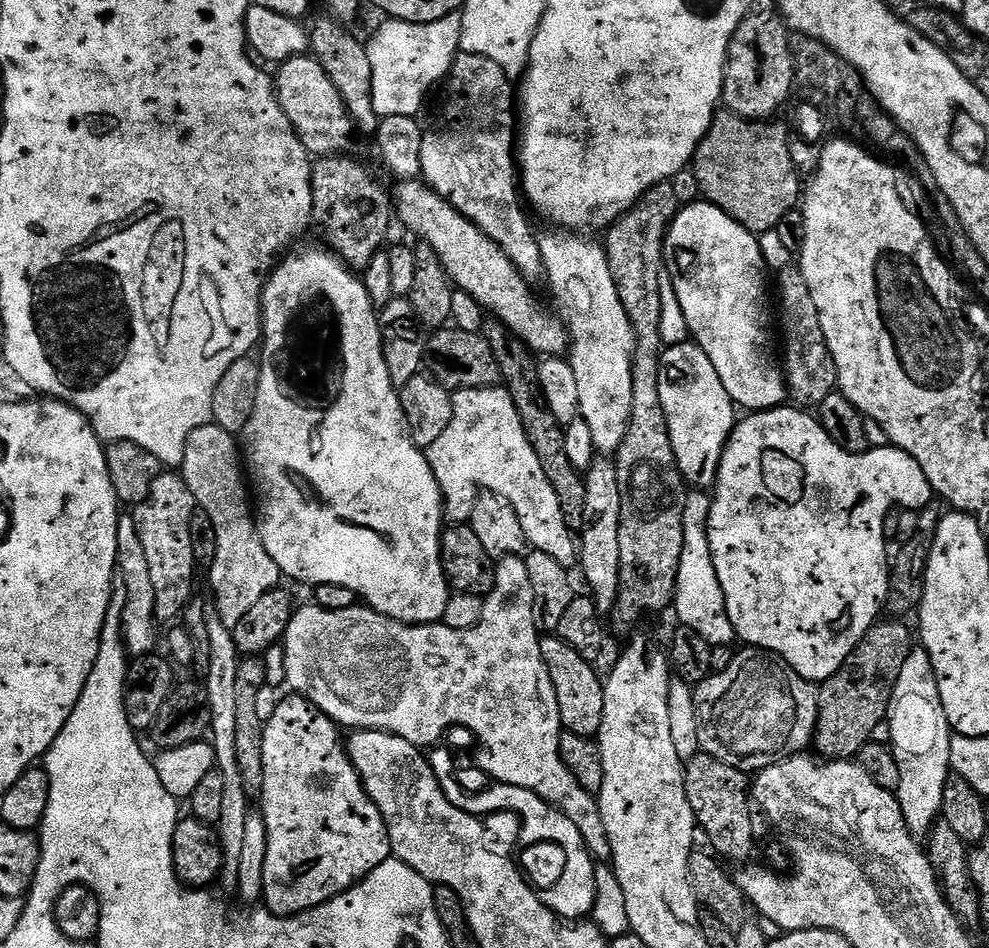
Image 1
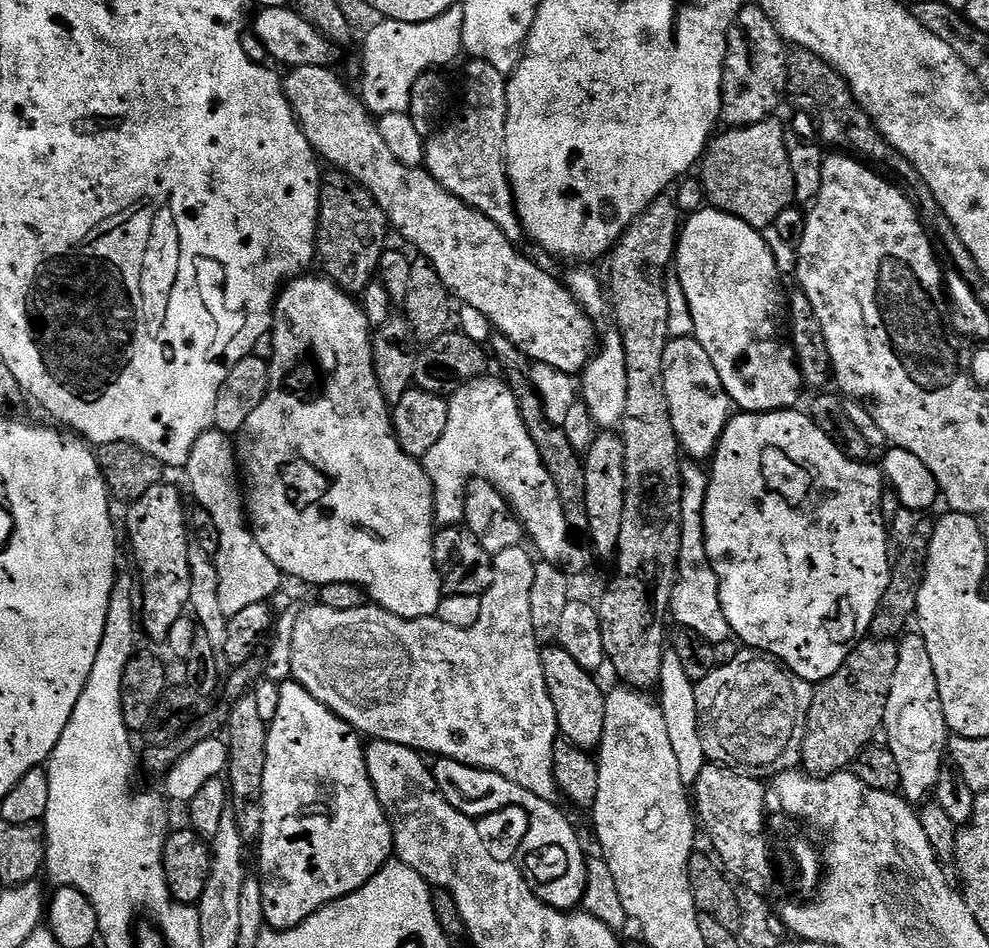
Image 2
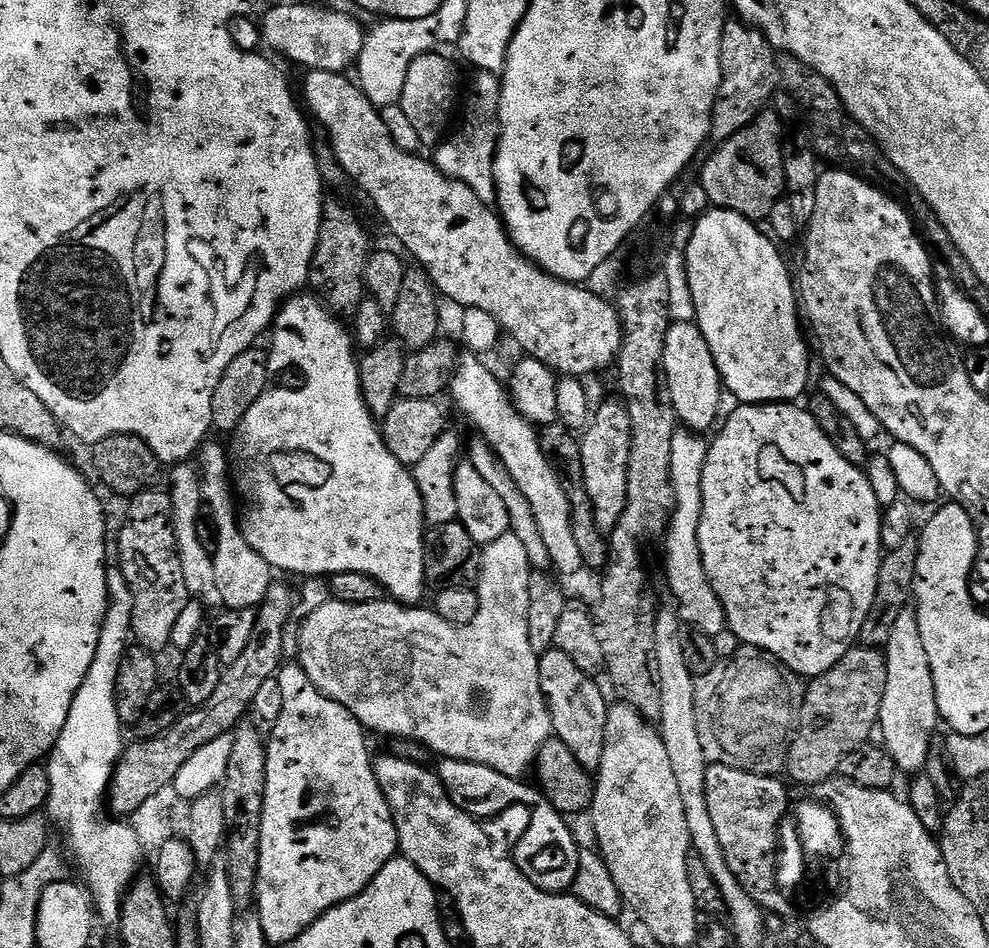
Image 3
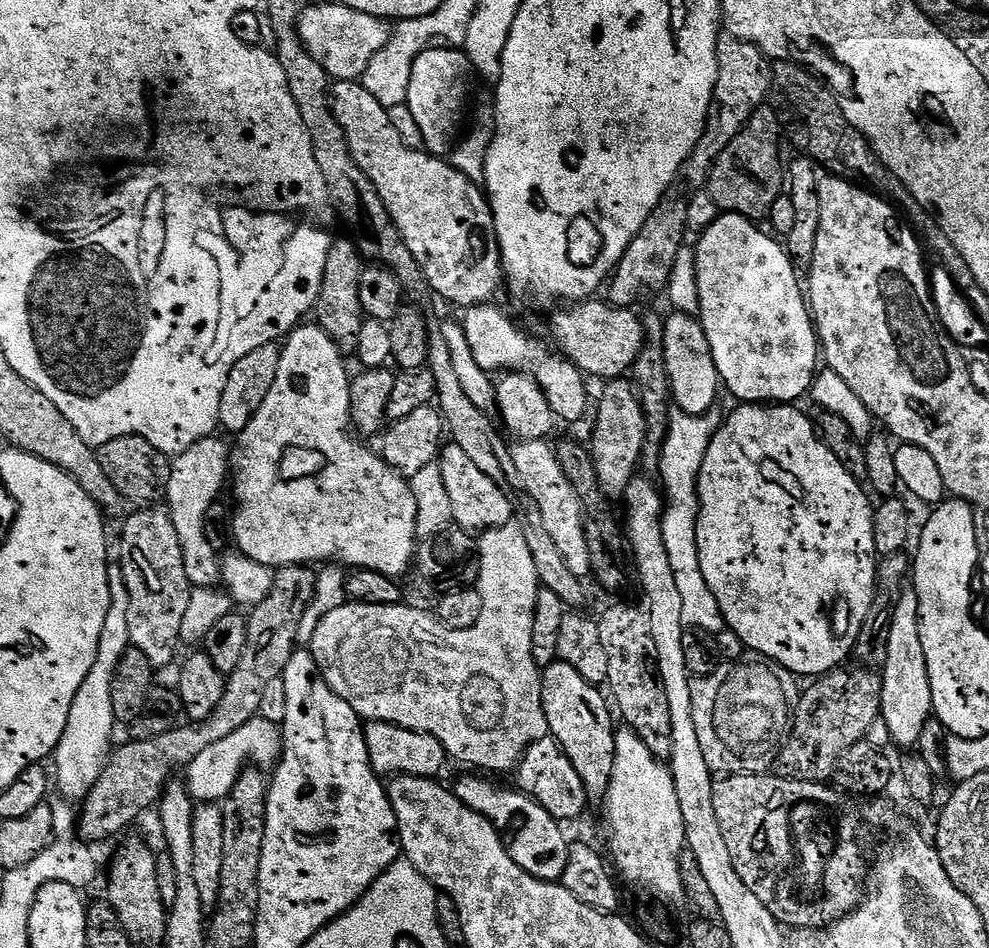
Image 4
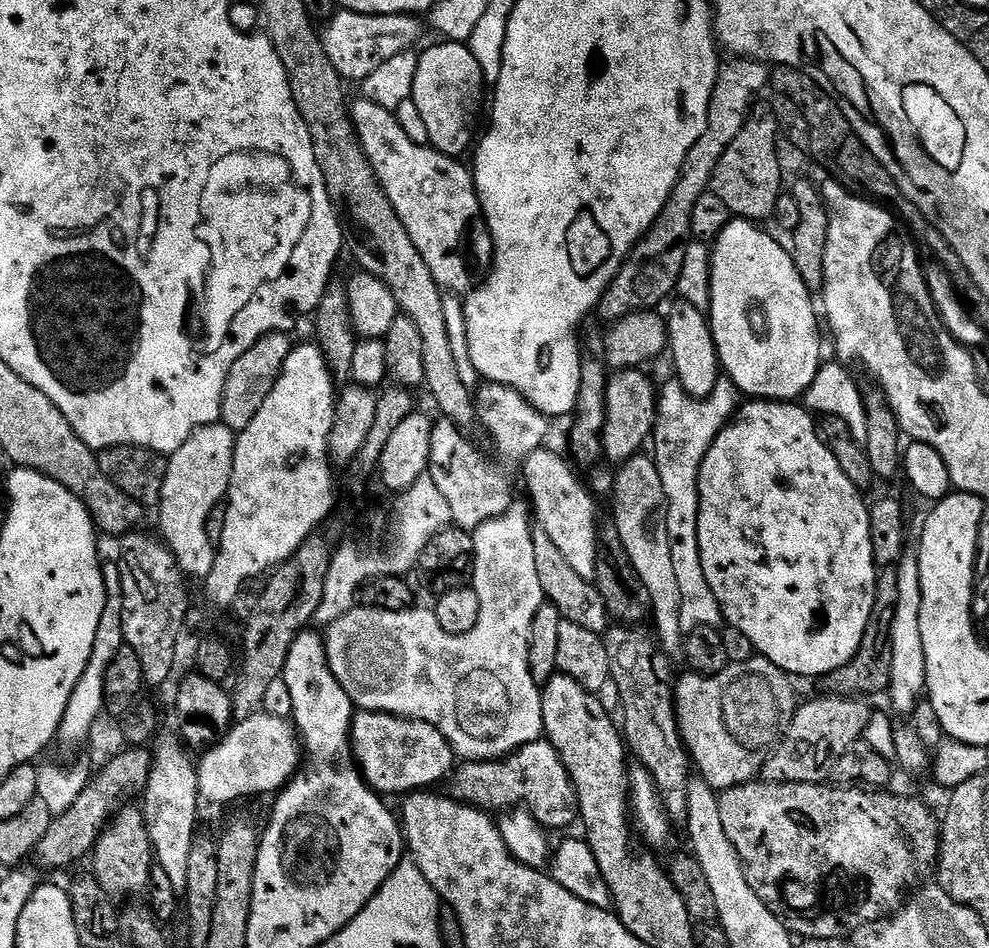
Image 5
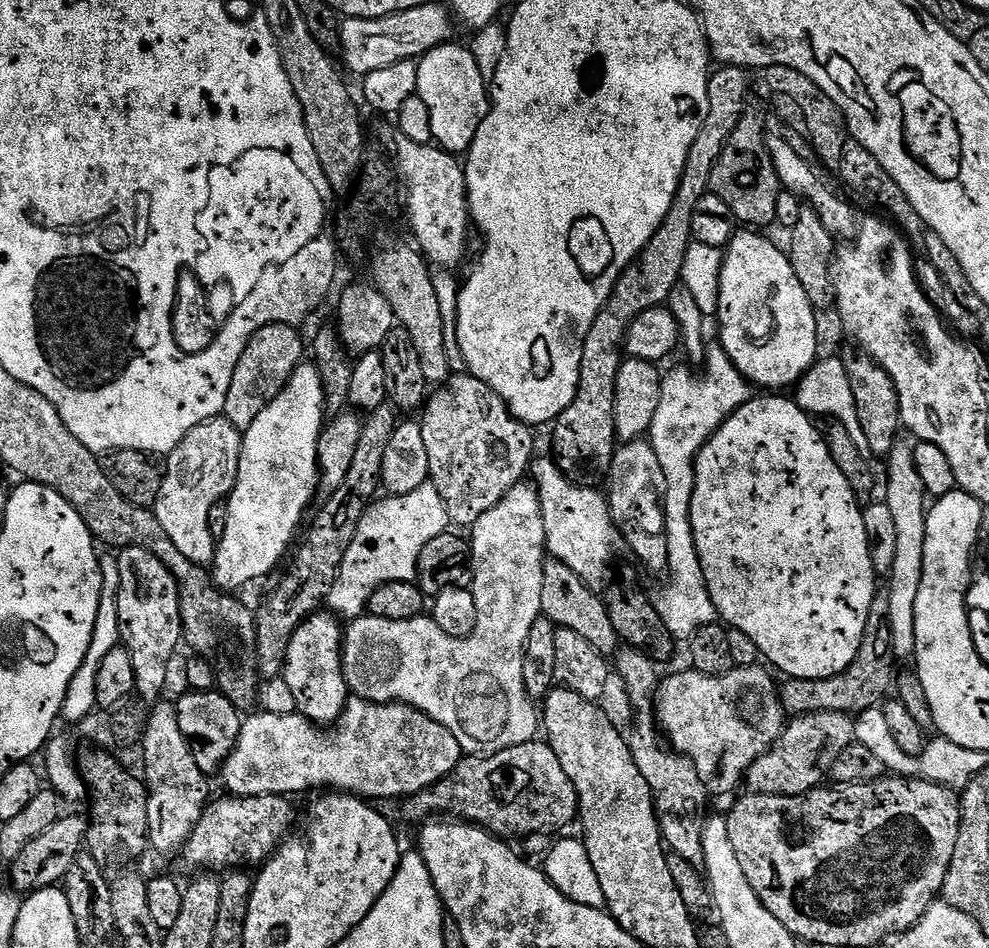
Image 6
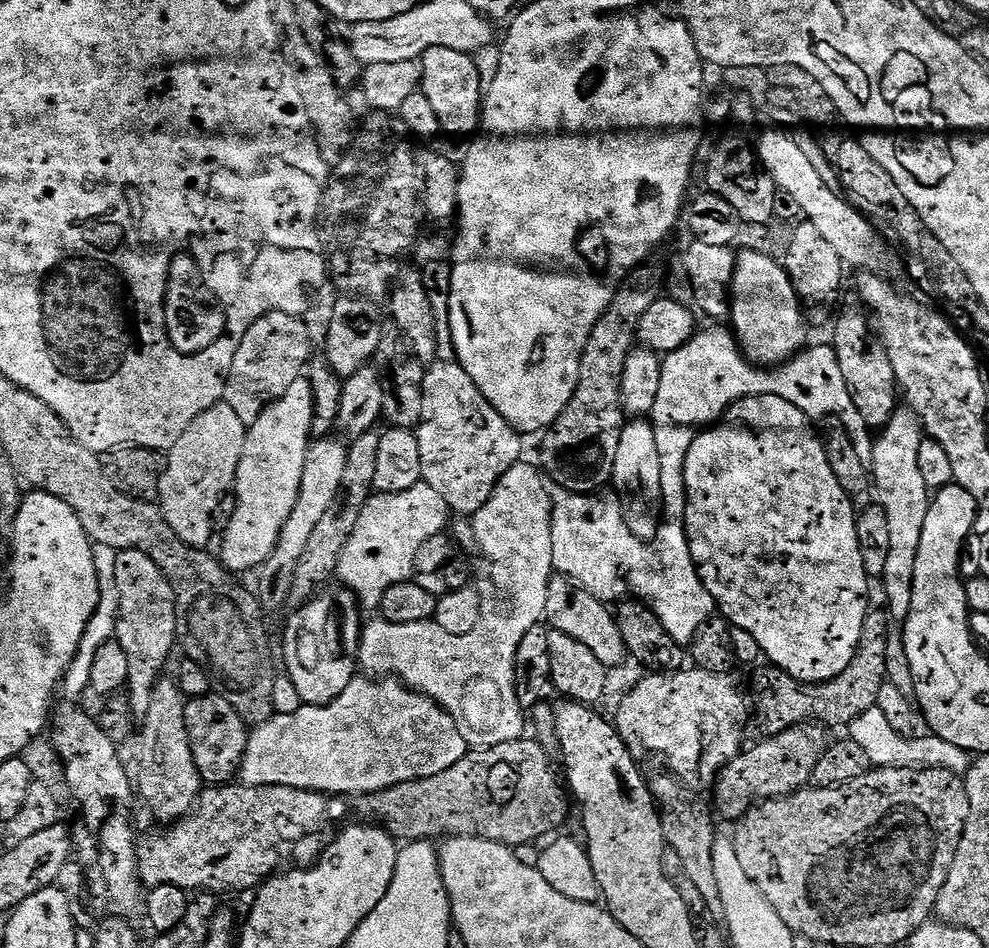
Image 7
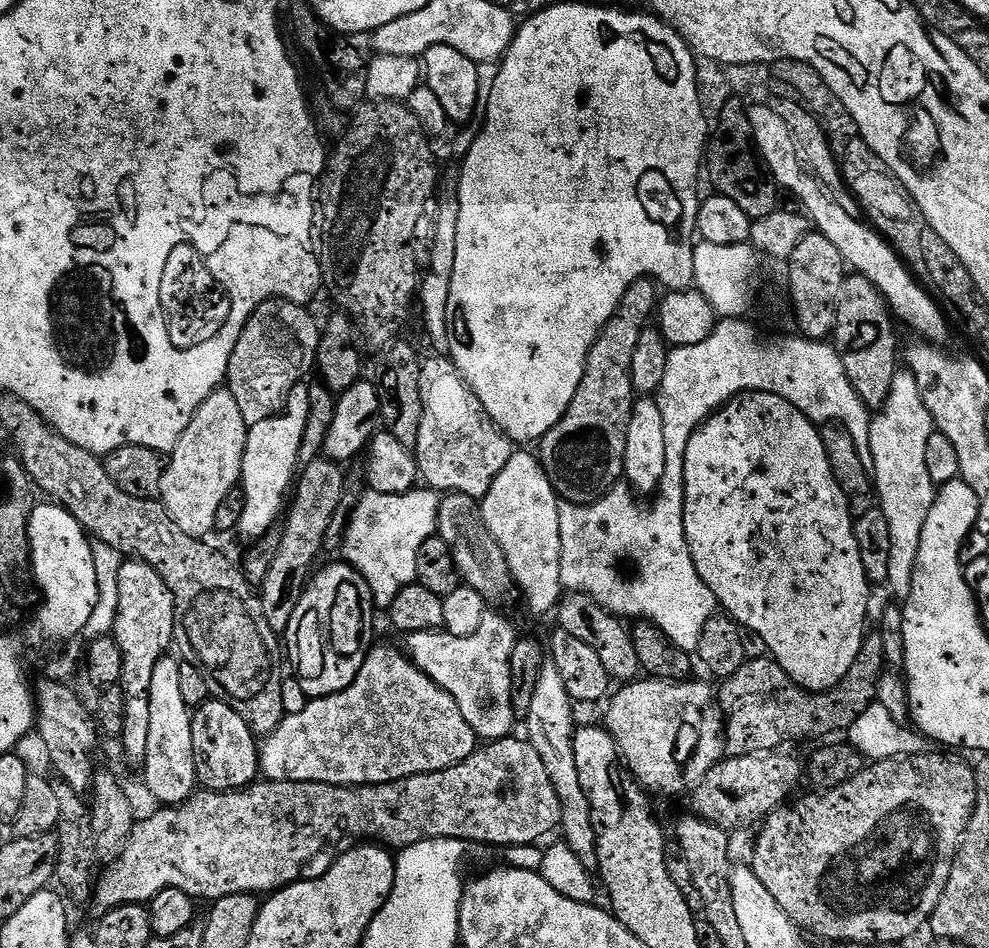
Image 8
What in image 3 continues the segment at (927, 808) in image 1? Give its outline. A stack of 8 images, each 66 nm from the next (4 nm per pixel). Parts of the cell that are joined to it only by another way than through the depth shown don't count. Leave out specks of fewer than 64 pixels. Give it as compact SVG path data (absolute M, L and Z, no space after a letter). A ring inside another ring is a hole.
M905 614L894 622L890 642L883 649L886 658L886 694L882 694L879 731L884 731L883 747L888 749L901 773L920 774L925 771L928 753L932 751L936 727L942 721L934 694L934 674L930 670L930 658L926 658L926 646L922 646L922 630L911 615Z

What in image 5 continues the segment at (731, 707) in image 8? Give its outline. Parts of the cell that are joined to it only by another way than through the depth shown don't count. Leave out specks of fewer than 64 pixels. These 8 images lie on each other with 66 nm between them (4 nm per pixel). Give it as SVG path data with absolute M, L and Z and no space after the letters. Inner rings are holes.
M895 567L880 568L876 577L876 597L874 610L870 614L870 622L866 622L866 634L862 634L860 649L845 668L839 668L826 677L827 691L841 696L855 696L857 698L873 698L887 693L890 682L890 670L894 662L892 653L892 623L894 610L898 606L898 574Z

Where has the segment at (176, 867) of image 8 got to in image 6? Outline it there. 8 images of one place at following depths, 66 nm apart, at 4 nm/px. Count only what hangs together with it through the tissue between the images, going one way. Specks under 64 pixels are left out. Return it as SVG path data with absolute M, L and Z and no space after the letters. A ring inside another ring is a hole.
M539 739L531 740L529 744L510 746L492 756L465 755L458 766L446 778L430 785L426 790L415 792L403 801L404 816L408 820L424 822L429 817L436 818L447 814L470 824L479 824L487 828L493 836L512 838L508 836L532 836L535 832L560 832L568 823L578 816L580 803L574 790L574 782L566 778L566 770L562 770L562 762L558 762L558 754L546 742ZM232 796L227 799L213 799L205 807L202 818L194 826L191 838L184 843L182 857L190 867L196 868L192 870L224 870L229 865L243 865L240 864L243 860L260 866L285 839L284 831L292 822L292 808L285 797Z

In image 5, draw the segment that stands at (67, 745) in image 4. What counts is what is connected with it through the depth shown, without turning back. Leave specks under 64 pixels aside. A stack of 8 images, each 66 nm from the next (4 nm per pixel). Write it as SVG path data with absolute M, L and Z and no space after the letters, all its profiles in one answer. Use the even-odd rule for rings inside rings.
M105 563L104 585L106 586L106 610L102 610L102 622L98 622L98 634L94 637L94 654L90 654L90 662L86 670L82 670L82 678L78 678L78 686L74 686L74 694L70 694L70 702L66 706L66 714L62 714L59 743L80 744L91 737L91 728L100 712L104 711L104 679L106 666L114 662L114 654L125 647L124 631L122 630L122 578L119 563Z

